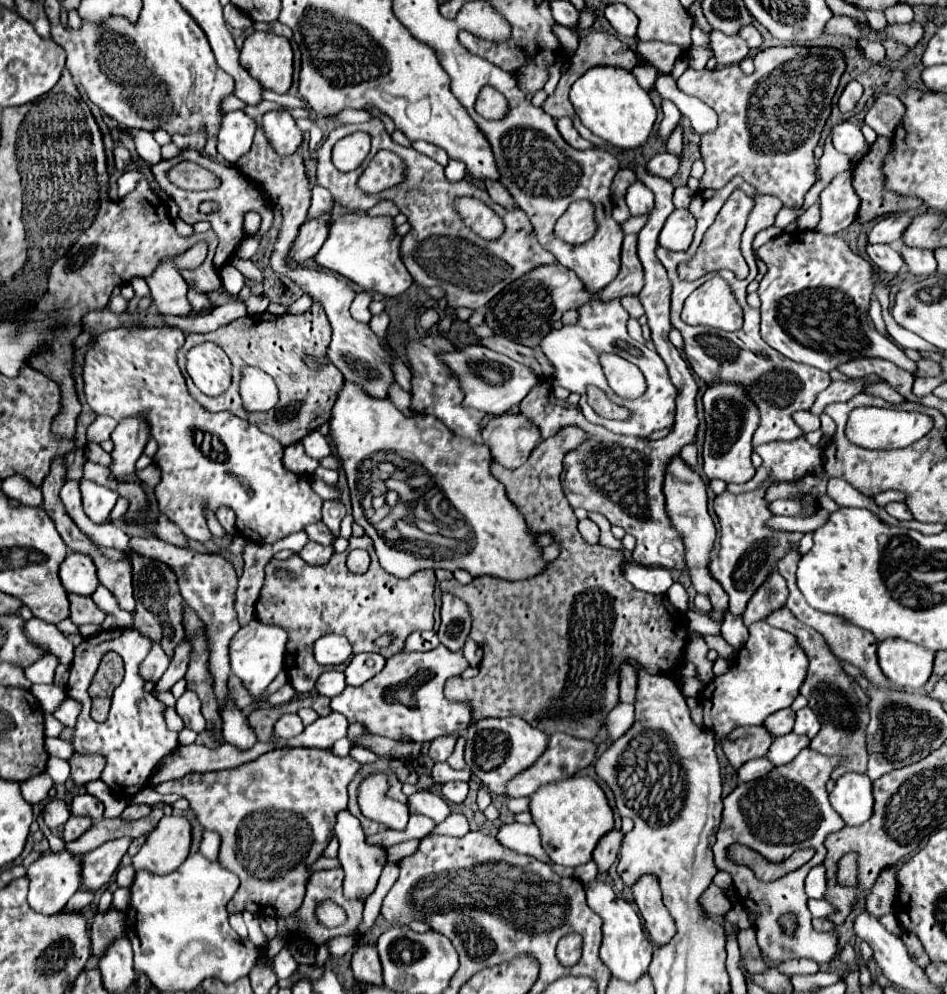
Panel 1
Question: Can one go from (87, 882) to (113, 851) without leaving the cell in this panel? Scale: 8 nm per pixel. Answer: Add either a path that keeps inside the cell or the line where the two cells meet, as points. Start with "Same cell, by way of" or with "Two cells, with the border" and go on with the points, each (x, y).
Same cell, by way of (100, 880)

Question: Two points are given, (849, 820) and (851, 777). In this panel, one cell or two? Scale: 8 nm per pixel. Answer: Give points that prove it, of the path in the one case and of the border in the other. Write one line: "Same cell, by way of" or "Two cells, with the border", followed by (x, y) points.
Same cell, by way of (854, 818)

